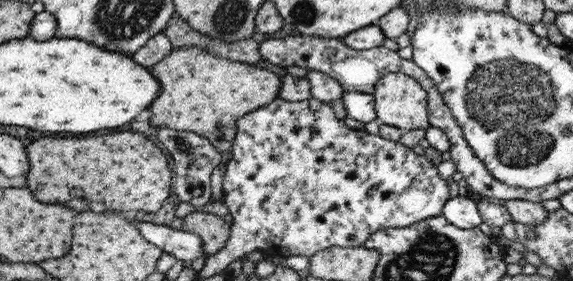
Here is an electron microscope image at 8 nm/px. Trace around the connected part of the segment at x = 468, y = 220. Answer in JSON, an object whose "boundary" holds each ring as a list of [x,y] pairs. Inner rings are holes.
{"boundary":[[[470,196],[449,198],[441,208],[441,215],[448,224],[461,229],[473,229],[481,223],[477,206]]]}

